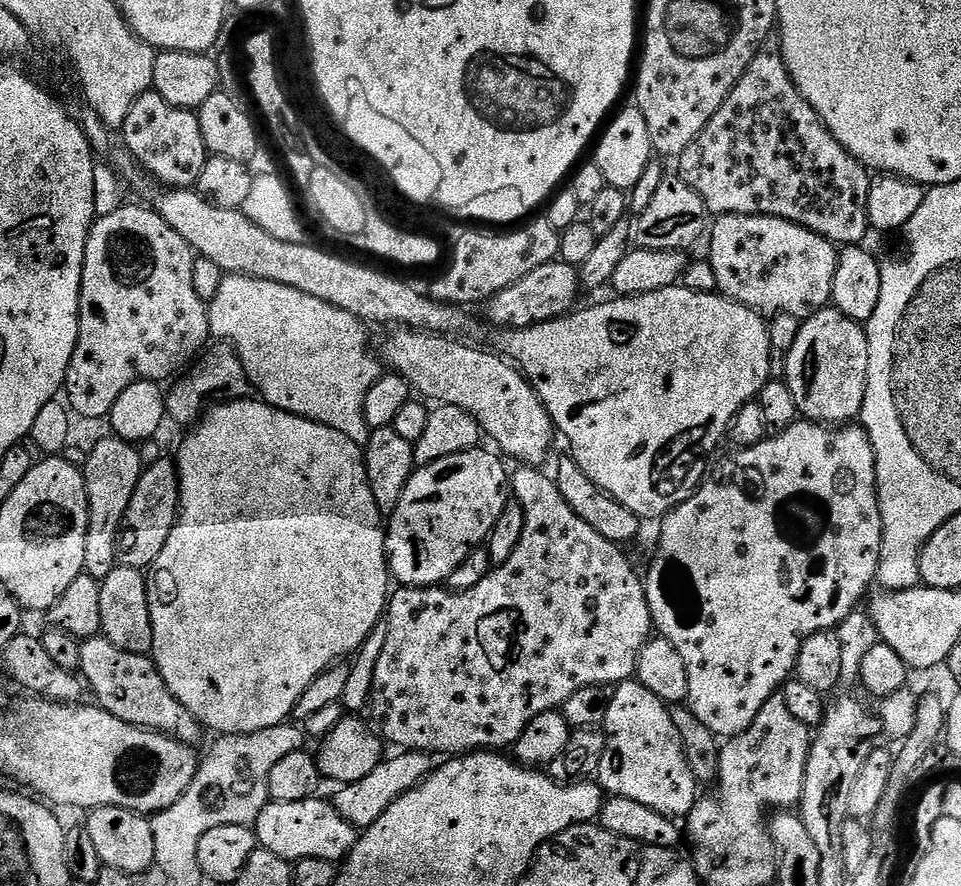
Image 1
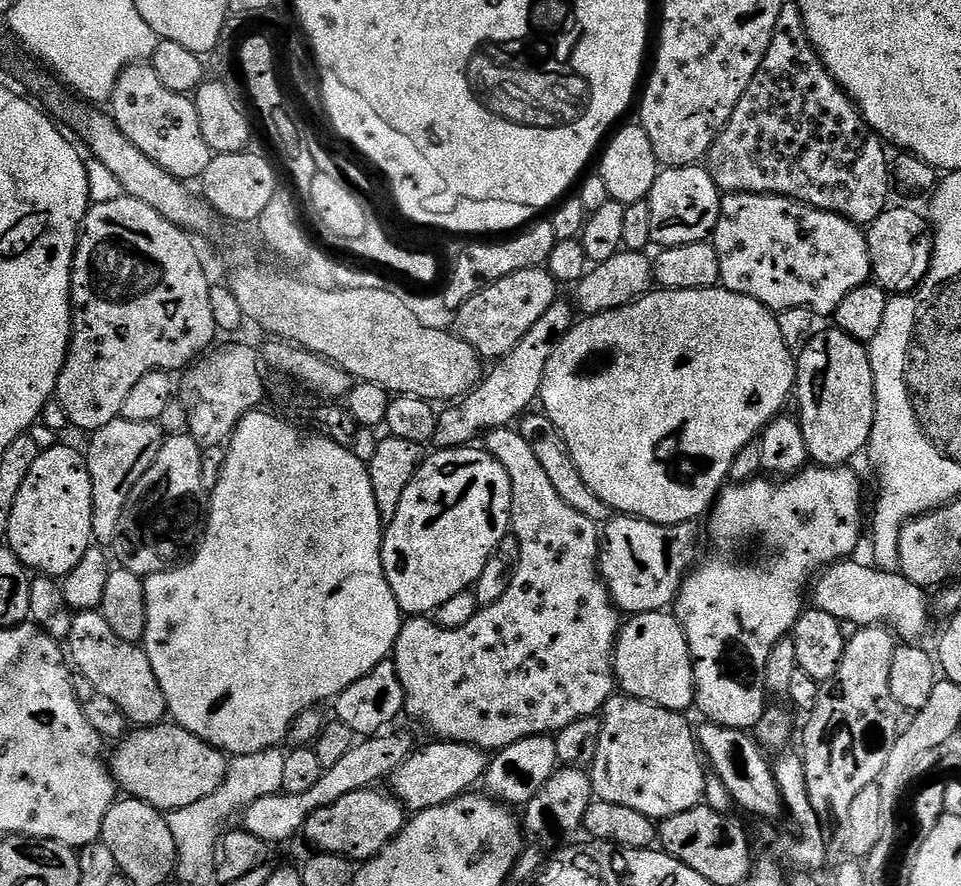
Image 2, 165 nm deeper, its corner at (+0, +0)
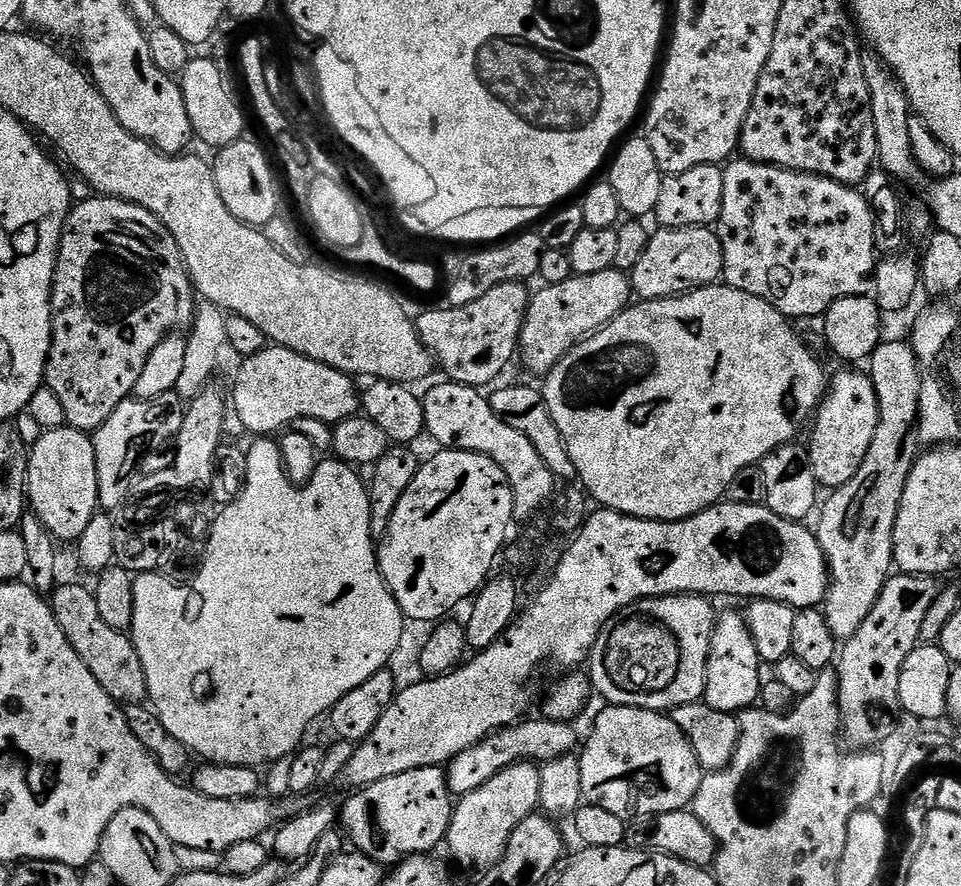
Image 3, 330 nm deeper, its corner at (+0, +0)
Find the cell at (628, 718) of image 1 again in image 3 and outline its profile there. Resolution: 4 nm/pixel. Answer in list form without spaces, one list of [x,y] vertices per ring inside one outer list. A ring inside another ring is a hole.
[[[625,704],[604,706],[597,714],[596,721],[592,724],[592,733],[585,744],[583,741],[578,759],[582,770],[584,800],[594,806],[602,806],[602,810],[609,814],[618,814],[618,818],[625,822],[687,809],[696,799],[698,786],[706,775],[690,742],[684,737],[682,730],[674,726],[671,715]]]

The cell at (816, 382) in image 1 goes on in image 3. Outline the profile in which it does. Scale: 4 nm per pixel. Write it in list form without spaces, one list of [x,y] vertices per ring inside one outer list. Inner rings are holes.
[[[840,372],[831,377],[828,391],[816,409],[812,428],[812,441],[806,447],[810,454],[810,466],[814,466],[814,478],[821,489],[835,490],[846,486],[862,466],[870,442],[874,442],[874,430],[878,430],[878,398],[871,375],[860,372]]]

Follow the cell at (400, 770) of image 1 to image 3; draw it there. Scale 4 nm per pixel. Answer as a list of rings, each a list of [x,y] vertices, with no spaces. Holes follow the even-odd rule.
[[[543,718],[528,719],[521,719],[515,724],[507,724],[497,732],[491,732],[486,738],[482,738],[482,742],[470,746],[470,750],[462,750],[462,754],[448,763],[448,788],[453,797],[459,798],[470,794],[470,790],[478,790],[478,786],[490,782],[494,774],[502,774],[502,770],[506,770],[508,766],[525,762],[543,766],[548,760],[562,758],[577,751],[578,740],[576,744],[576,732],[571,723]]]

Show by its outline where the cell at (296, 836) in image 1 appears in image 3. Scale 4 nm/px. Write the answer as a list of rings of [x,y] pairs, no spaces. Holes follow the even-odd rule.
[[[443,767],[406,770],[406,774],[394,774],[394,778],[382,778],[370,786],[353,791],[339,809],[338,820],[352,839],[351,847],[364,856],[378,861],[382,866],[395,866],[410,856],[435,853],[435,848],[445,843],[448,827],[452,825],[454,797],[448,788],[448,773]]]

